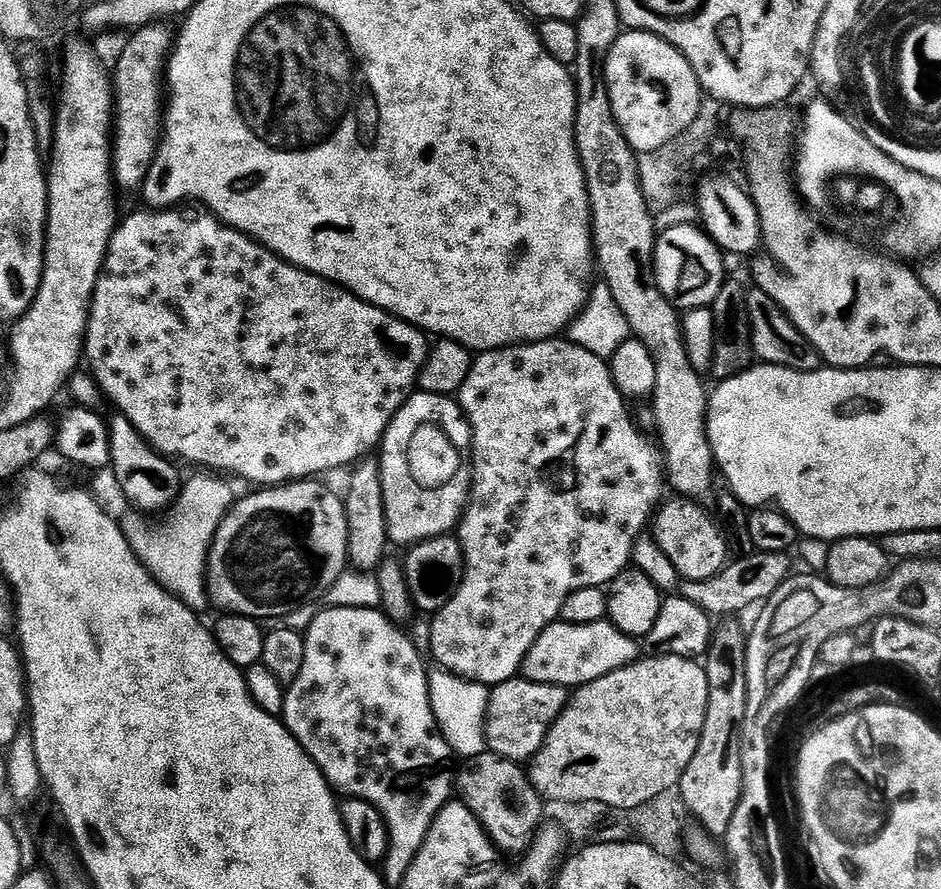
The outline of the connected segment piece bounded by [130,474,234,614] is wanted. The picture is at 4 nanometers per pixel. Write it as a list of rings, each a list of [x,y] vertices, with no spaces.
[[[200,474],[192,481],[185,483],[182,488],[180,504],[184,506],[184,521],[177,526],[172,536],[163,536],[156,528],[140,528],[130,536],[135,555],[139,557],[145,568],[152,573],[152,577],[160,583],[161,588],[177,600],[183,602],[187,608],[191,608],[197,614],[203,614],[210,608],[208,598],[208,552],[212,549],[212,539],[220,528],[220,523],[228,515],[234,503],[232,488],[226,484],[225,479],[215,478],[210,474]]]

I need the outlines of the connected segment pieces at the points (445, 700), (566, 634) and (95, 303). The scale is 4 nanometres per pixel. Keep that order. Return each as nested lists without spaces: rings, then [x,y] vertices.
[[[443,670],[429,671],[428,681],[436,727],[446,738],[453,753],[457,757],[468,756],[467,758],[485,755],[488,748],[486,722],[488,721],[489,685],[474,684],[471,680],[463,680],[461,676]]]
[[[607,619],[599,620],[586,626],[574,626],[557,622],[550,625],[543,634],[530,646],[530,654],[526,654],[522,676],[525,680],[533,680],[539,684],[559,684],[561,688],[575,690],[581,684],[589,684],[606,674],[610,674],[619,668],[625,668],[627,664],[635,664],[641,659],[642,648],[633,637],[622,634]]]
[[[195,207],[136,212],[125,224],[123,221],[112,235],[104,270],[96,284],[96,295],[92,297],[86,333],[86,358],[92,362],[91,373],[105,397],[116,403],[115,411],[128,419],[157,452],[177,461],[201,464],[204,467],[201,469],[216,474],[229,472],[232,476],[241,476],[256,484],[252,486],[283,486],[289,482],[316,478],[319,472],[347,469],[367,457],[371,453],[368,451],[383,441],[388,424],[404,405],[410,392],[408,384],[417,383],[420,368],[430,351],[429,337],[413,324],[407,324],[397,316],[359,300],[347,288],[331,280],[323,280],[312,272],[303,272],[301,268],[281,260],[252,237],[217,220],[211,212],[195,212],[192,208]]]

